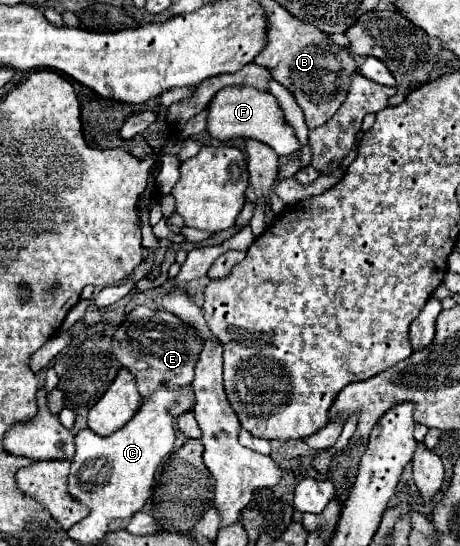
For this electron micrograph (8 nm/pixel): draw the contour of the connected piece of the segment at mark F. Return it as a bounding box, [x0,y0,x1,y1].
[207,86,299,154]

